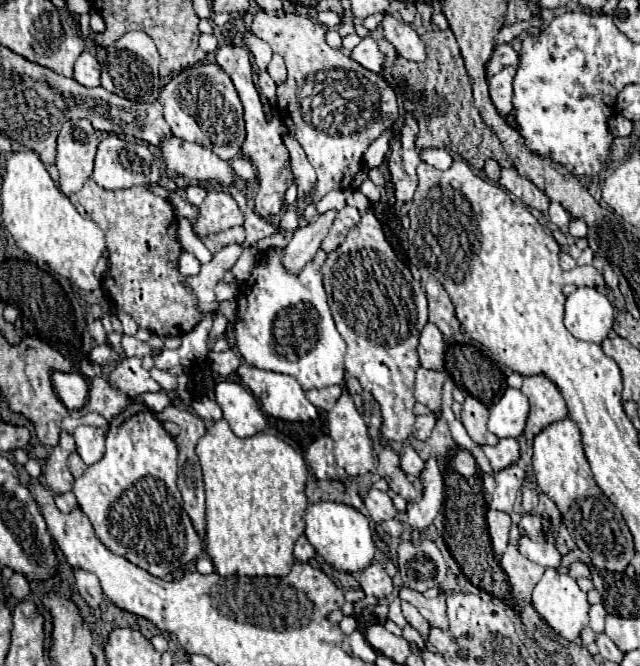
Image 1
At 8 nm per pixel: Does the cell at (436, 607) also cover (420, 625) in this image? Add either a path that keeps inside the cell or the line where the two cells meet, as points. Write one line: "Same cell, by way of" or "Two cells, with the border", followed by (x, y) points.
Two cells, with the border (402, 601), (409, 602), (412, 606), (415, 606), (429, 625)

